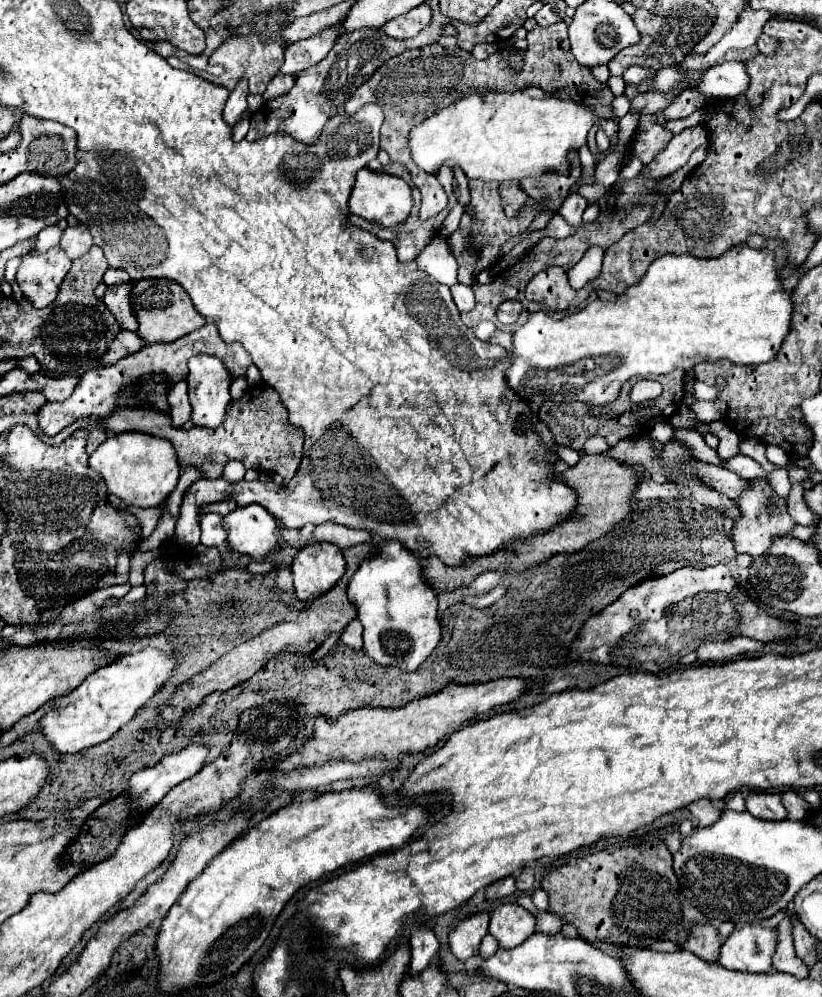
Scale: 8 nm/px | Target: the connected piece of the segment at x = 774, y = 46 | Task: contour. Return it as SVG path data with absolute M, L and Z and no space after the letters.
M760 35L758 41L756 41L756 47L758 47L758 51L762 55L772 55L772 53L778 51L778 41L772 39L772 37L768 37L768 35Z

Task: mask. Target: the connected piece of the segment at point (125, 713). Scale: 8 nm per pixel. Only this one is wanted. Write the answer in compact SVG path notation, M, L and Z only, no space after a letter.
M152 647L122 655L118 661L88 675L72 693L58 697L54 701L54 707L40 721L40 733L62 755L78 753L86 747L110 739L154 693L160 691L164 681L170 677L176 661L176 657L166 657L162 651Z

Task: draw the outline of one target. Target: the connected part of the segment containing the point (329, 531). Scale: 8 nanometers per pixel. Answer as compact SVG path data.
M322 523L322 525L316 525L314 537L318 541L332 541L340 549L344 549L348 545L358 545L358 543L370 541L370 533L368 531L350 529L350 527L338 525L338 523Z

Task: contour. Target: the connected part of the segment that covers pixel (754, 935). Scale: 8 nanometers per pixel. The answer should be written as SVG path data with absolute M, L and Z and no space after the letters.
M742 927L736 929L722 945L718 963L732 971L770 973L776 947L776 929Z

